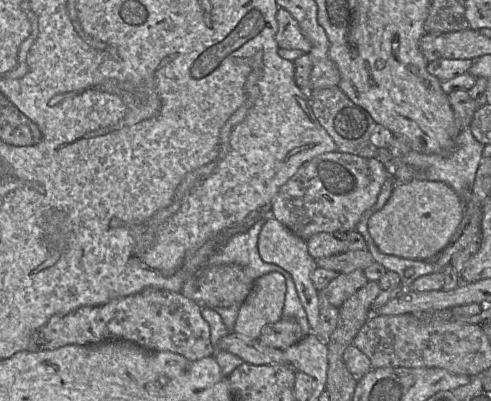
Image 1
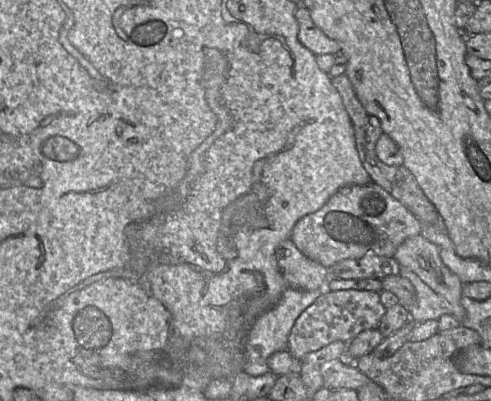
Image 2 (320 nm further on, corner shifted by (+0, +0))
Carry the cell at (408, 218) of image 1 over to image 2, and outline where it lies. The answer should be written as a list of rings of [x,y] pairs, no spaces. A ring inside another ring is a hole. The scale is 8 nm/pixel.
[[[421,234],[406,239],[396,250],[394,259],[416,273],[452,307],[452,315],[459,321],[465,318],[462,305],[463,283],[443,263],[439,247]]]

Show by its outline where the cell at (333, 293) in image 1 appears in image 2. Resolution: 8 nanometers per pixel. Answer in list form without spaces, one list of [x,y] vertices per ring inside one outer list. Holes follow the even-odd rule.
[[[348,289],[323,293],[295,321],[289,334],[287,350],[301,361],[309,352],[319,350],[331,342],[349,343],[360,332],[377,328],[386,310],[380,301],[379,293],[375,291]]]

